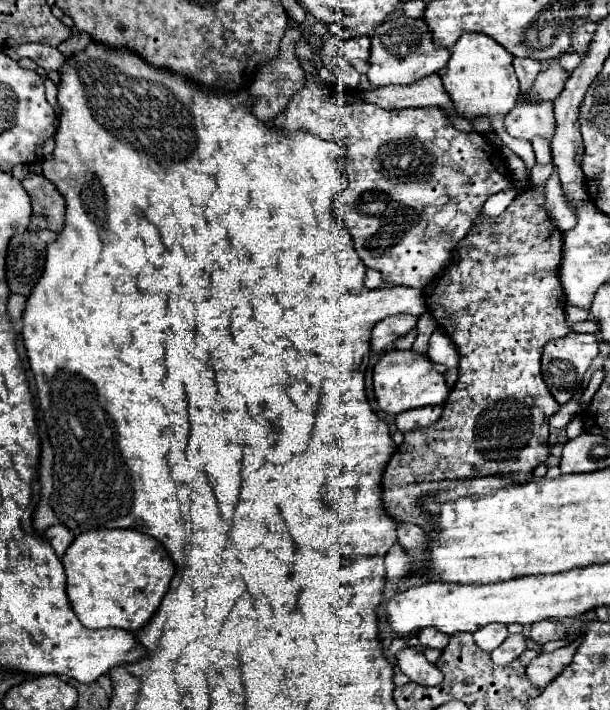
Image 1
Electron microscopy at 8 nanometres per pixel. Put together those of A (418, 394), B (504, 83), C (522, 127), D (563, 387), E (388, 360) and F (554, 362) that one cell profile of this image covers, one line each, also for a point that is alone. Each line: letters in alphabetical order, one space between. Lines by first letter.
A E
B
C
D F

